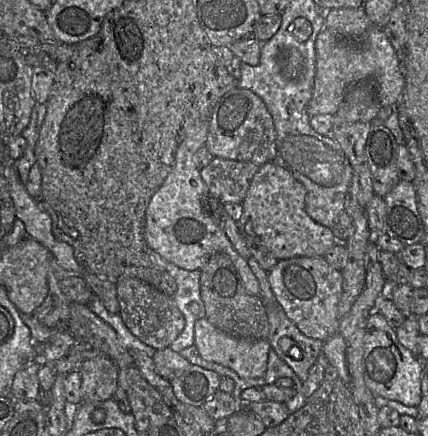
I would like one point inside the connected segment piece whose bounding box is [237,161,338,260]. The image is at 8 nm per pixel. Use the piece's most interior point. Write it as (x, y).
(274, 214)

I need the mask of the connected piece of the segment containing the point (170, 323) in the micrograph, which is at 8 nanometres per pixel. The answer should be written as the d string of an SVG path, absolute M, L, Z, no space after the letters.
M120 278L116 283L119 314L131 333L156 350L169 347L185 326L184 316L173 297L137 278Z

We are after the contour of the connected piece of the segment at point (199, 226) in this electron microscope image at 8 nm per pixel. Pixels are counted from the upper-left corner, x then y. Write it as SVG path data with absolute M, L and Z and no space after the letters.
M201 122L186 128L186 137L179 144L171 172L152 196L145 215L144 237L148 247L167 261L185 270L201 270L216 253L229 256L237 269L245 289L260 295L257 278L248 262L232 246L220 227L221 208L210 199L208 188L196 166L194 155L205 146L210 122Z

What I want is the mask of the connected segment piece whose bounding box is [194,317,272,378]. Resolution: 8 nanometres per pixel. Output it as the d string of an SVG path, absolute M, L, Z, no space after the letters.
M206 317L195 322L194 345L200 356L233 370L242 378L260 378L267 369L268 352L272 348L266 339L244 339L229 335L214 327Z

